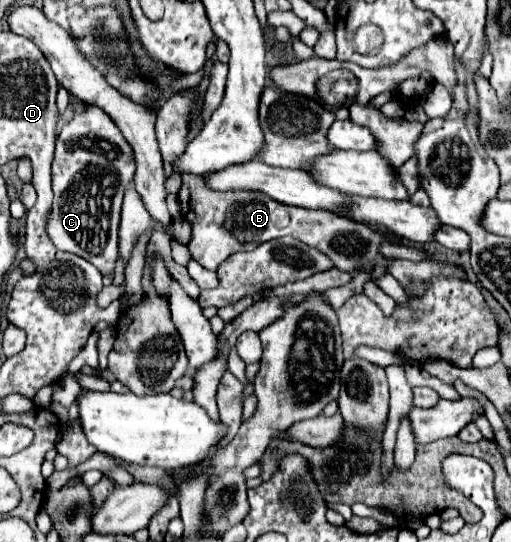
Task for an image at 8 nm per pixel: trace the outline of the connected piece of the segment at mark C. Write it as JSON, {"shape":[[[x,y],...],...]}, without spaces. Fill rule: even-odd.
{"shape":[[[87,108],[77,112],[75,118],[63,126],[61,134],[57,136],[55,160],[53,160],[53,210],[49,216],[47,232],[53,244],[59,250],[75,252],[83,256],[93,266],[99,268],[105,276],[115,276],[115,260],[117,260],[117,230],[119,230],[119,214],[123,202],[123,186],[131,184],[135,176],[135,154],[131,144],[119,132],[119,126],[111,120],[107,112],[101,108]]]}

